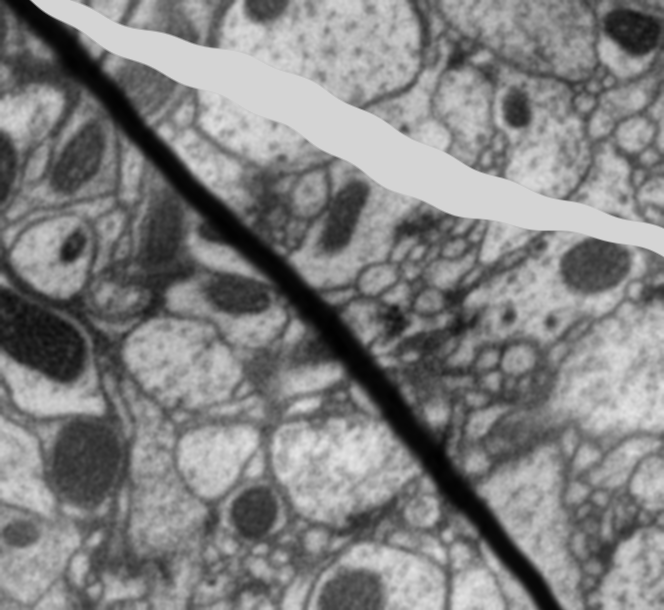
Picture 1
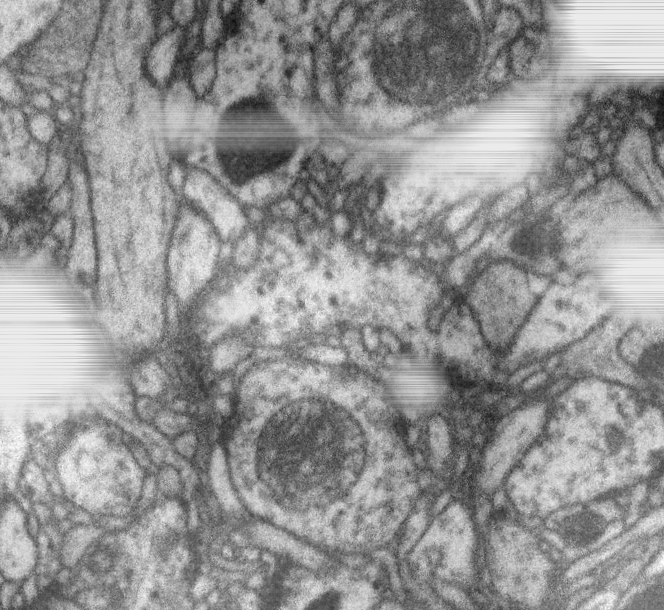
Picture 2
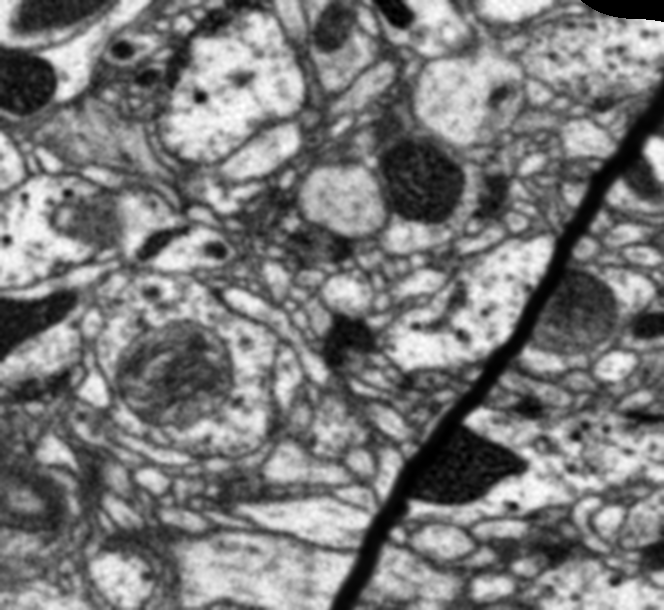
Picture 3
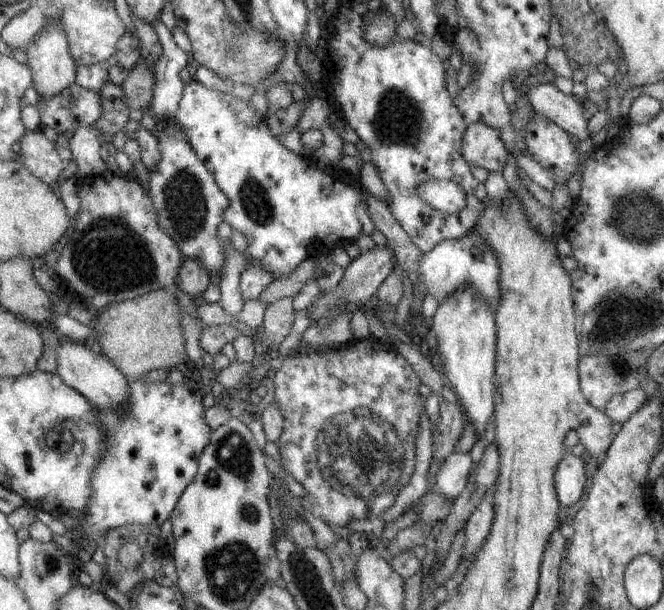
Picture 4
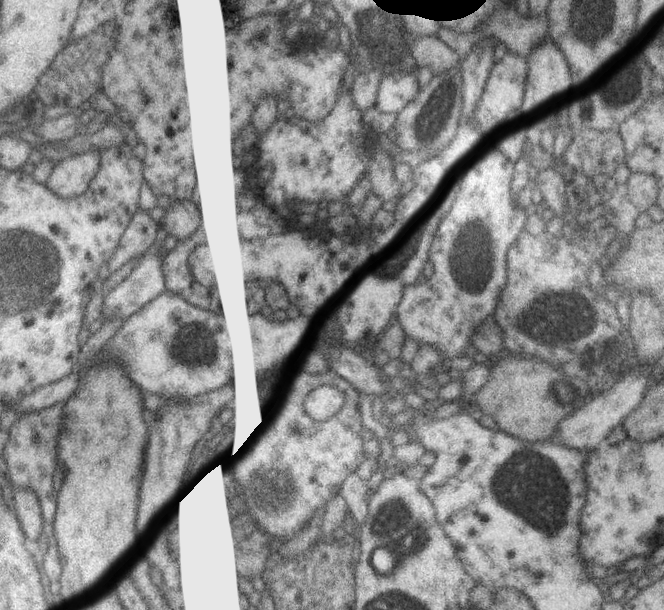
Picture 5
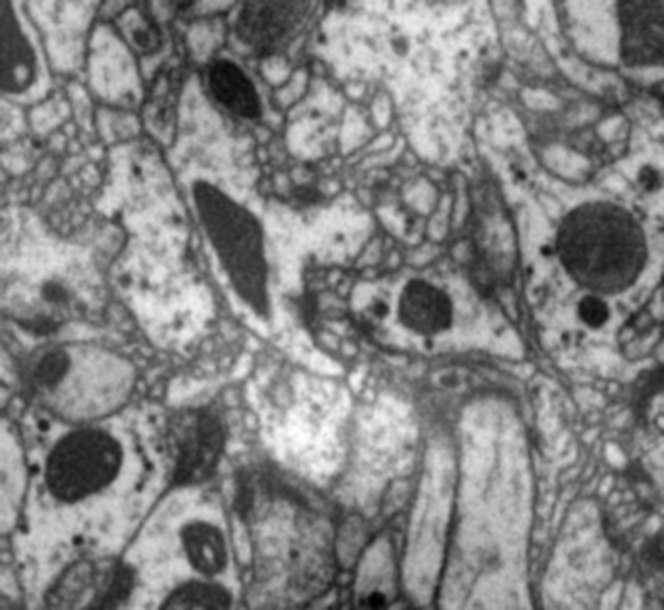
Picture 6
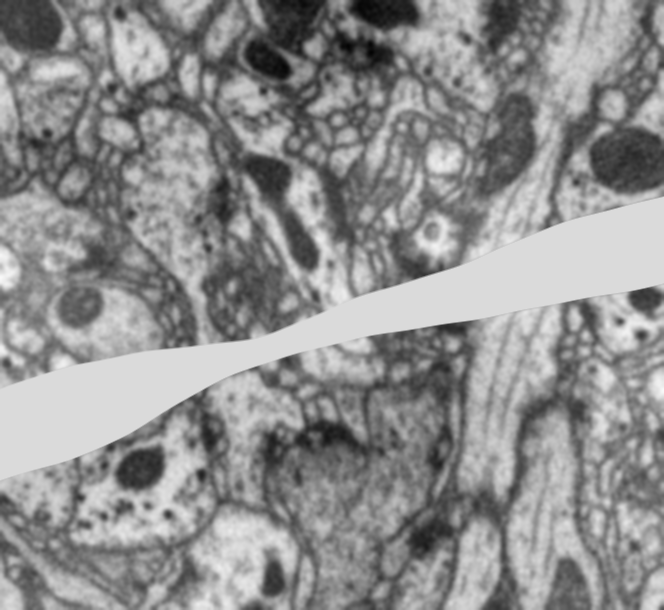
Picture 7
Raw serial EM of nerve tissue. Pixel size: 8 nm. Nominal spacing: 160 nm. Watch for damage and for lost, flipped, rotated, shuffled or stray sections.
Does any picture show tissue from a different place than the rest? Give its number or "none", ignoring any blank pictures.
1

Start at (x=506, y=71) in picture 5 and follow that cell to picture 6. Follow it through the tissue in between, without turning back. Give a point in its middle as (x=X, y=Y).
(x=142, y=38)

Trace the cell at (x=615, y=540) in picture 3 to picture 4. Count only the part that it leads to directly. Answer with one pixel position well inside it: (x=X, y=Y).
(x=421, y=2)

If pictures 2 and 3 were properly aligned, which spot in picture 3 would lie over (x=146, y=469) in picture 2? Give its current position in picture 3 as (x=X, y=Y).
(x=135, y=531)

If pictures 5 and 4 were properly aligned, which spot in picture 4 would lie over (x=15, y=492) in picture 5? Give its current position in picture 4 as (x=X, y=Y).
(x=610, y=432)

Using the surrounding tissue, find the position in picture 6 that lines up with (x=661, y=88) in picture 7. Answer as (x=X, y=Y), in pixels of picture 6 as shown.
(x=632, y=161)

